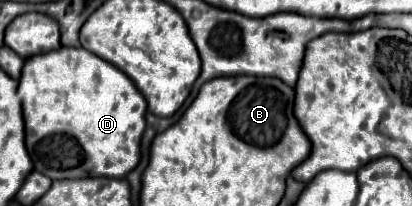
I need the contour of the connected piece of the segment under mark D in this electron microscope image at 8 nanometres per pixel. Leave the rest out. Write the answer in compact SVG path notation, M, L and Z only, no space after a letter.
M61 47L57 51L33 55L25 59L19 79L19 97L23 103L25 143L35 171L57 181L81 177L125 177L137 167L141 159L147 101L133 81L109 61L83 47Z

